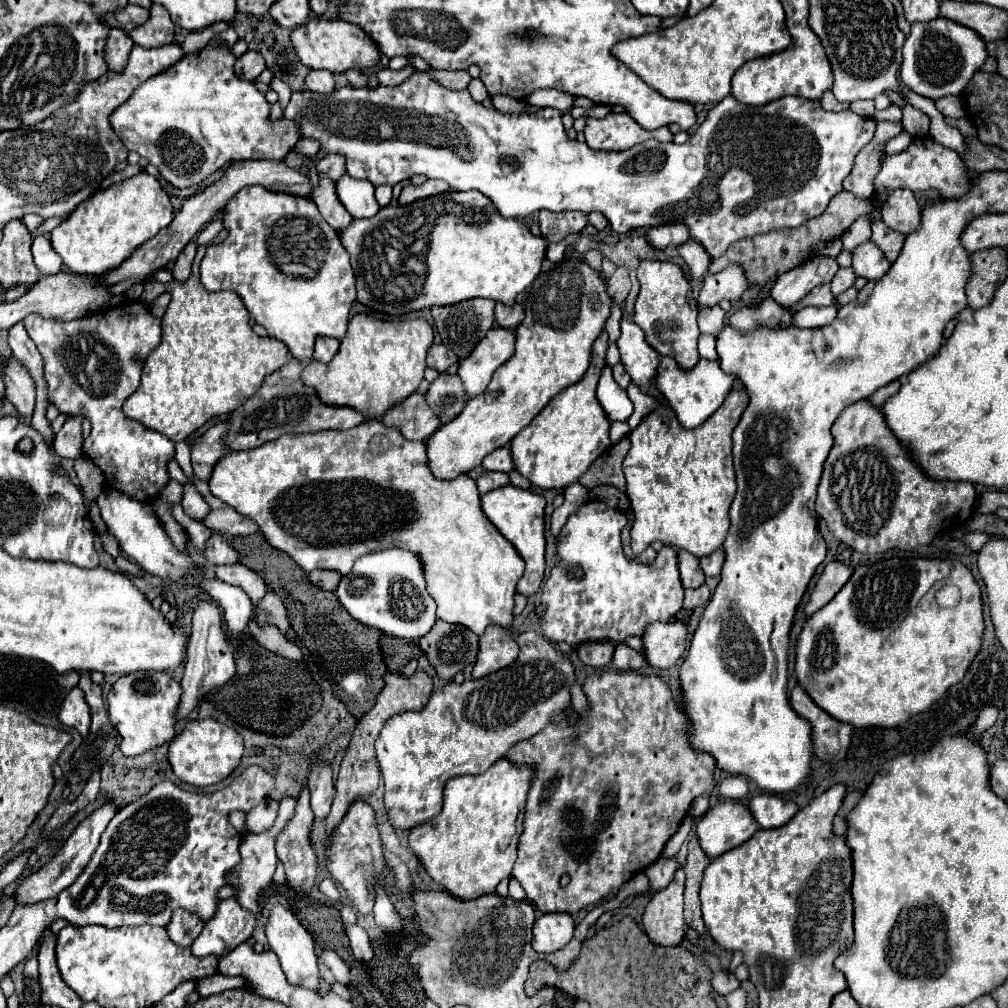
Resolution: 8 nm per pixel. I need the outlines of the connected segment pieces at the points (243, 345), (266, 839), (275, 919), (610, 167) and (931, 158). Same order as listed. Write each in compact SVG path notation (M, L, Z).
M203 248L199 250L199 256L193 264L191 278L185 284L165 284L165 292L171 294L171 302L163 316L163 340L145 362L141 386L123 404L123 412L127 418L133 418L145 428L165 434L173 442L185 440L211 418L229 414L239 408L251 394L259 390L265 376L273 374L289 362L289 348L283 342L261 338L253 332L249 324L249 312L235 292L205 292L199 280L201 252Z
M285 798L281 804L279 804L279 812L277 812L277 818L275 818L275 824L261 832L261 834L245 834L243 840L241 840L241 846L239 846L239 854L241 854L241 862L233 868L233 872L229 872L229 880L227 884L235 888L237 892L237 902L243 906L243 908L249 909L255 914L255 918L261 916L261 910L257 903L259 892L263 888L267 888L271 882L273 882L273 874L275 874L275 866L277 866L277 854L275 854L275 838L277 834L281 832L281 828L287 824L291 812L295 808L295 798Z
M275 904L271 908L267 926L265 926L265 936L269 942L269 948L277 954L281 968L291 984L301 984L305 988L319 988L319 968L317 968L317 956L315 956L315 942L311 932L299 922L299 918L287 910L283 904Z
M415 72L411 74L405 82L401 82L399 86L387 88L387 86L379 86L375 90L371 88L353 88L353 86L345 86L341 90L333 90L331 94L313 94L309 90L303 92L293 92L287 108L285 108L285 118L293 118L301 124L301 136L303 138L315 138L321 142L323 150L327 152L341 152L347 156L347 174L353 178L363 178L369 180L373 186L381 186L381 184L389 184L395 186L415 174L423 174L427 178L439 178L445 180L453 190L477 190L481 194L485 194L495 208L501 212L501 216L509 216L509 218L519 218L519 216L529 216L533 212L539 210L551 210L551 212L565 212L565 210L579 210L583 214L589 212L601 212L605 214L605 218L609 220L609 224L613 226L615 232L629 232L633 228L653 228L653 226L663 226L663 224L673 224L673 222L681 222L689 228L689 236L693 240L697 240L705 252L709 252L711 258L721 256L733 242L741 240L741 238L749 238L755 234L767 234L771 230L779 230L779 228L795 228L801 226L805 220L815 218L819 214L825 212L825 208L829 206L829 200L833 196L837 196L839 192L843 192L843 178L851 172L853 164L855 164L855 156L859 154L859 150L869 144L869 140L873 138L875 132L875 122L871 118L863 118L857 116L851 110L843 110L843 112L827 112L819 106L819 102L811 102L807 98L801 96L783 96L781 100L773 100L769 104L763 106L747 106L737 102L733 96L723 98L717 106L713 106L705 118L705 122L697 128L697 132L687 140L687 144L675 144L675 142L657 142L657 140L647 140L641 142L629 150L621 150L621 152L603 152L603 150L593 150L589 148L585 142L577 142L577 140L569 140L565 134L565 128L561 124L561 112L555 108L541 108L537 112L525 112L525 114L503 114L497 112L495 108L485 108L483 104L471 100L471 96L461 90L449 90L445 86L441 86L439 82L435 82L429 74L425 72Z
M931 136L913 138L909 150L885 156L881 162L881 172L875 178L875 188L887 188L893 192L895 188L909 188L913 192L939 192L937 196L943 198L957 198L969 190L969 174L955 150L945 148L943 144L935 142Z

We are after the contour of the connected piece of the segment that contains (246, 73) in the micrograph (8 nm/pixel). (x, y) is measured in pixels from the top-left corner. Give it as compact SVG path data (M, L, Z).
M247 50L235 62L235 74L243 80L255 80L263 70L265 70L265 60L259 52L253 52L253 50Z

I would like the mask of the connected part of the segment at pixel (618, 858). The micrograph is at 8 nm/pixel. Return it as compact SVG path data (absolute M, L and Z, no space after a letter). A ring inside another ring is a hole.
M603 670L603 672L593 672L587 676L585 684L583 684L583 692L587 696L587 710L583 714L579 714L579 720L571 726L567 722L549 722L545 730L537 732L535 736L521 740L517 744L513 744L507 752L507 760L517 764L517 766L529 766L533 776L531 776L531 788L529 788L529 796L527 796L527 804L525 804L525 820L523 820L523 834L519 840L519 858L513 866L513 876L521 882L527 898L531 902L535 902L537 910L541 914L547 912L567 912L567 914L575 914L583 908L587 908L589 904L595 904L597 900L609 896L609 894L617 894L621 884L625 884L631 876L635 876L637 872L645 870L647 866L651 866L663 852L665 842L677 832L679 824L683 822L691 802L705 792L713 790L713 772L715 772L715 760L713 756L705 754L705 752L697 752L695 748L691 748L691 744L687 742L687 728L689 728L689 720L685 714L681 714L681 710L677 708L671 690L667 688L667 684L651 674L651 676L643 676L639 672L627 670ZM673 786L679 786L677 792L673 792ZM561 876L569 876L569 884L561 886Z

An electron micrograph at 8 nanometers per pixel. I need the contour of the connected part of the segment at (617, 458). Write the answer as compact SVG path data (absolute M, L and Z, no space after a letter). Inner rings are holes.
M623 438L621 442L613 444L607 452L603 452L603 456L599 456L589 470L579 478L579 482L591 490L597 484L611 484L615 488L619 488L621 492L625 492L625 478L621 472L621 464L623 458L627 456L629 450L629 438Z

